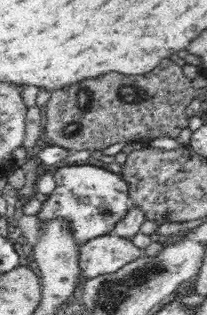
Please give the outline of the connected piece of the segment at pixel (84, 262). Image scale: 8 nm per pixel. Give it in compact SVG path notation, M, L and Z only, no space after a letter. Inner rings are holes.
M113 234L95 237L79 248L80 274L83 281L111 275L143 254L132 239Z

